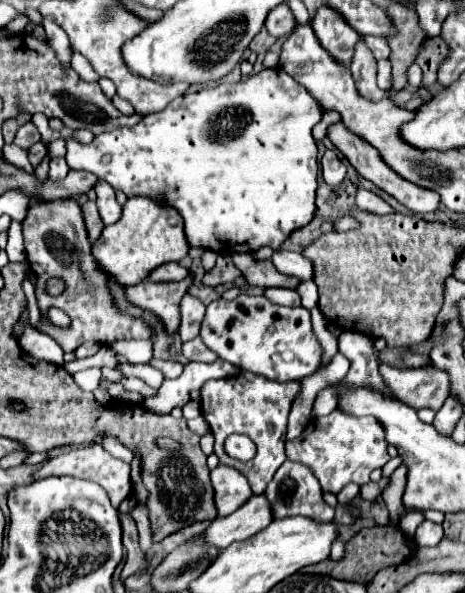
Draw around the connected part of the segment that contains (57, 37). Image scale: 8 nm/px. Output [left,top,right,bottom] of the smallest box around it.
[43,18,71,66]

